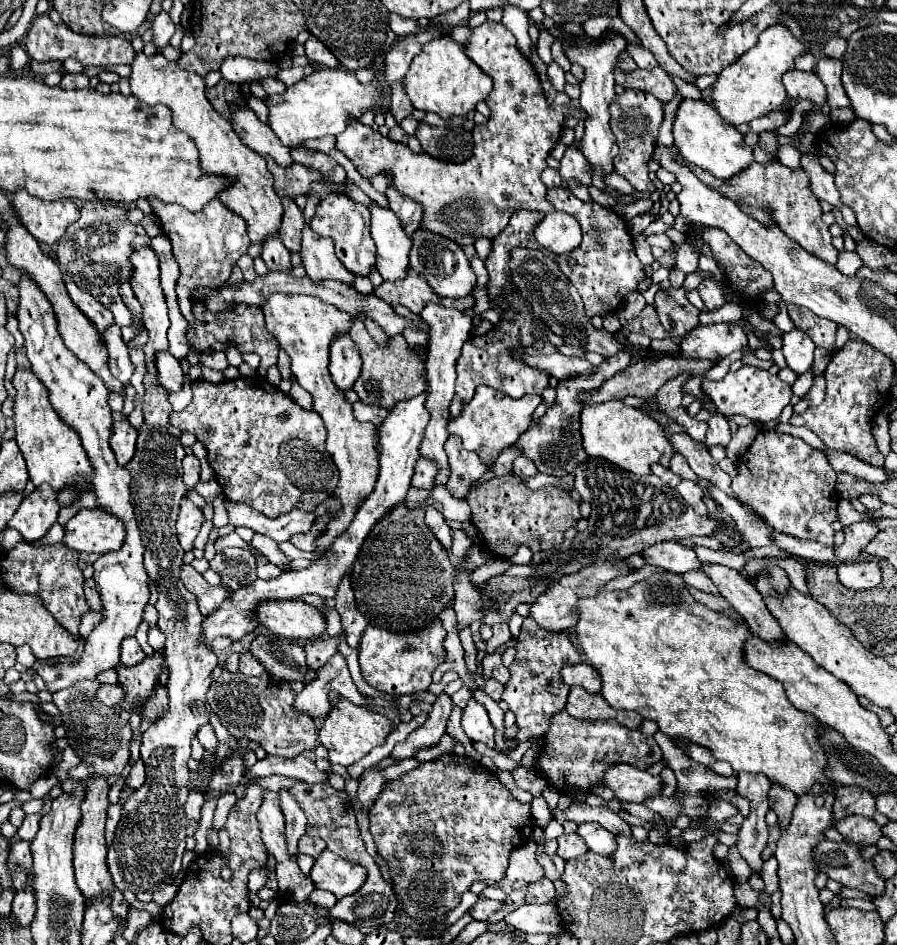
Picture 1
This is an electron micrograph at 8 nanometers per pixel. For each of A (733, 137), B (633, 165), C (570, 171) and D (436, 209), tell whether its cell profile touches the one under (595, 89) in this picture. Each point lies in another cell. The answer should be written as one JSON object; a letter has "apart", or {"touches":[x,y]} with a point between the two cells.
{"A":"apart","B":{"touches":[613,133]},"C":{"touches":[583,155]},"D":{"touches":[585,112]}}

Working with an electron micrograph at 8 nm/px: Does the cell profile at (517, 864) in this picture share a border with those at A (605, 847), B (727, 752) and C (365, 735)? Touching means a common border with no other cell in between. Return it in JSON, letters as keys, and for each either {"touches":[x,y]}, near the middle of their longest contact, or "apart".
{"A":"apart","B":"apart","C":"apart"}

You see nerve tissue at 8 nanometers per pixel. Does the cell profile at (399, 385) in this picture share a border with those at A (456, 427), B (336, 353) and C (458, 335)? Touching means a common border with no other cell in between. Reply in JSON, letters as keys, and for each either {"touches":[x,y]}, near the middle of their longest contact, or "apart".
{"A":"apart","B":{"touches":[359,356]},"C":{"touches":[426,376]}}

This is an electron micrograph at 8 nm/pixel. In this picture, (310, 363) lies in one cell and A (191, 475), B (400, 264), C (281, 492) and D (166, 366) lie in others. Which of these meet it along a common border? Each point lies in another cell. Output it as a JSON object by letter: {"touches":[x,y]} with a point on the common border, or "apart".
{"A":"apart","B":"apart","C":{"touches":[326,450]},"D":"apart"}

